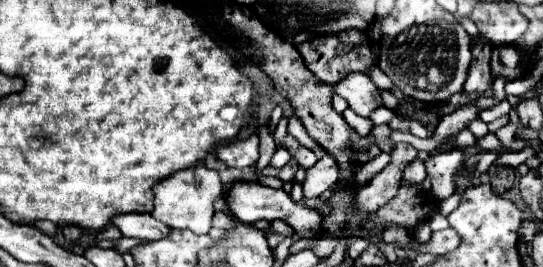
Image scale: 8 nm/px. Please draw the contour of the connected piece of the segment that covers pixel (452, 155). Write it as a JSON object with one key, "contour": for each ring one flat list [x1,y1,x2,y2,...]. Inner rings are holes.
{"contour":[[450,150,442,152,436,156,428,156,424,160,426,172,432,182,432,196,436,200,446,200,448,196,454,194,454,172,462,164,462,152,460,150]]}

